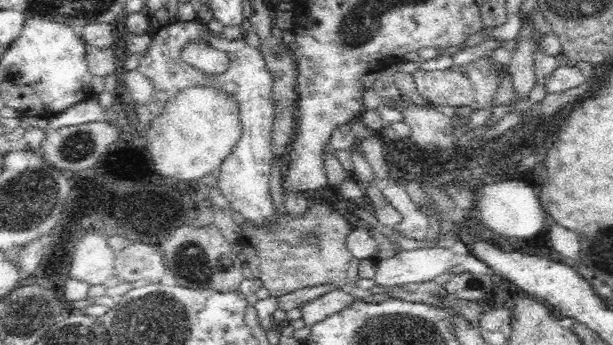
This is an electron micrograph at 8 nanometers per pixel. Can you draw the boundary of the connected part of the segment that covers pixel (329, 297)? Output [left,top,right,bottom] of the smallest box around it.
[301,289,358,327]

